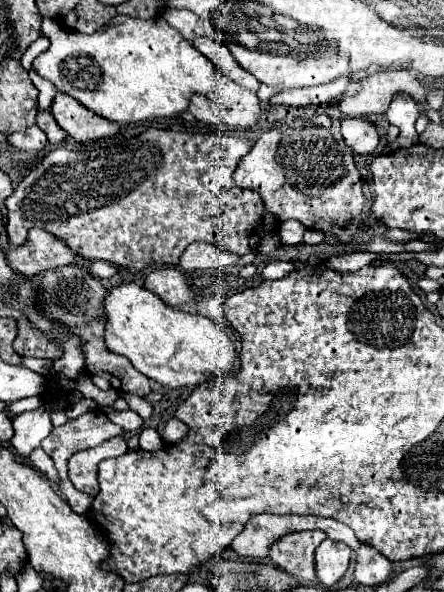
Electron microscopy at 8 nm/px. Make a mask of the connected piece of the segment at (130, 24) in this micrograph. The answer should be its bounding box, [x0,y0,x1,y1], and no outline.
[32,16,214,124]

